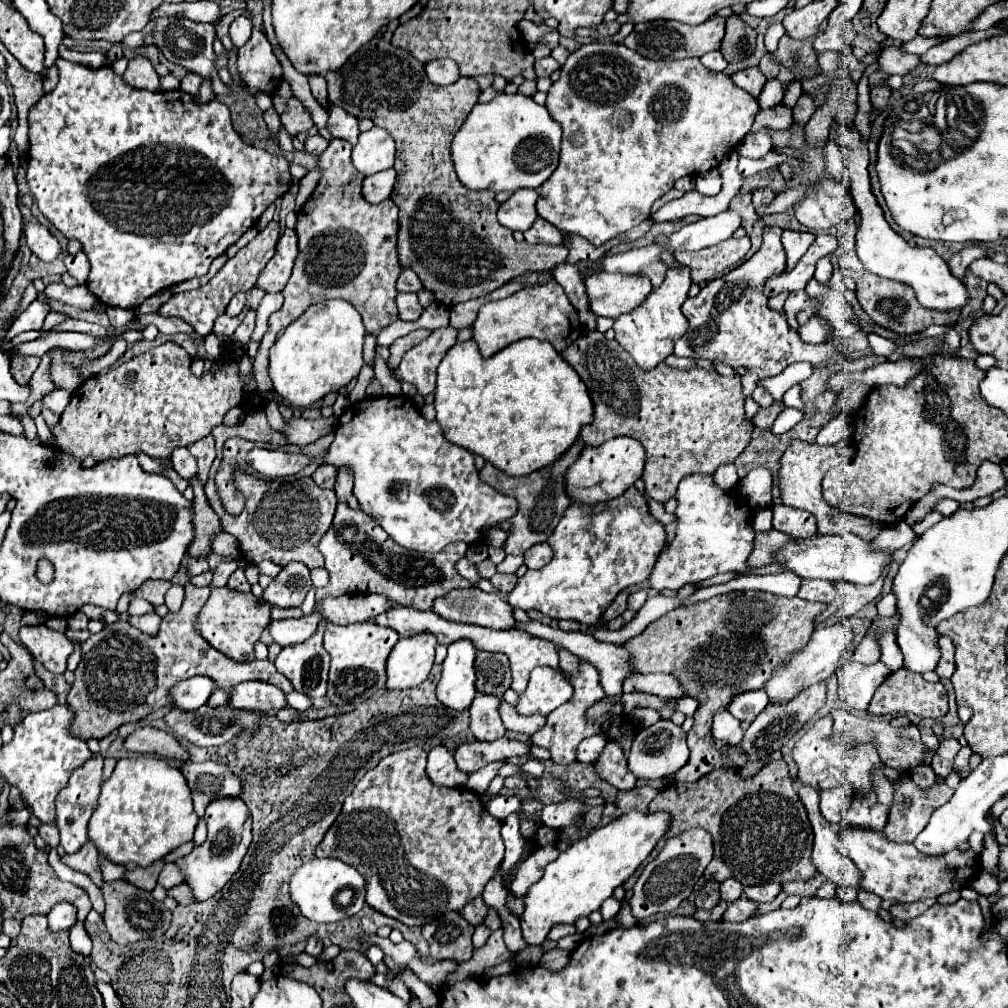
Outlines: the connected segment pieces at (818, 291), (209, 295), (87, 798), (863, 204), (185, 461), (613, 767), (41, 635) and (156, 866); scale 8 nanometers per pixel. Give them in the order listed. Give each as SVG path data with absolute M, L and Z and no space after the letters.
M815 277L807 283L807 287L805 287L805 291L811 295L811 297L823 297L823 299L827 299L827 287L825 285L821 285Z
M271 221L265 229L261 229L257 233L257 237L253 241L249 241L243 249L239 249L237 255L233 259L229 259L207 285L203 285L203 287L199 287L195 291L185 291L185 293L173 295L167 303L163 303L159 307L157 313L163 315L163 317L179 317L179 319L187 321L199 335L203 335L203 337L209 335L213 331L215 319L225 313L225 309L227 309L229 301L233 299L233 295L237 291L247 291L247 289L251 289L255 285L259 273L265 269L269 259L275 255L277 239L279 239L279 223Z
M91 755L91 759L87 759L81 767L73 769L73 773L69 775L67 785L59 791L55 805L57 805L57 829L61 833L61 847L65 853L75 853L81 849L83 843L89 841L87 837L87 821L97 805L97 795L99 795L99 787L101 787L101 769L103 769L103 757L101 755Z
M839 127L837 129L837 143L847 149L847 175L845 179L851 185L851 195L855 205L861 211L861 227L857 231L857 255L861 263L875 275L893 279L899 283L905 283L913 287L917 299L921 305L927 309L935 311L953 311L953 309L963 309L969 303L969 291L957 279L951 271L945 259L941 259L933 249L929 247L909 247L905 239L891 229L887 223L883 209L879 207L873 191L871 191L871 179L869 179L869 153L867 145L861 143L859 131L853 131L849 127Z
M177 447L177 449L173 449L171 461L173 461L175 471L177 471L181 477L185 477L185 479L191 479L191 477L197 473L195 457L189 453L187 447Z
M609 743L599 759L595 761L595 771L601 775L601 779L609 781L615 789L633 789L635 787L635 775L627 769L627 759L623 749L617 743Z
M31 625L19 629L19 639L45 669L65 673L67 659L73 653L73 643L65 635L49 629L47 625Z
M163 859L155 861L149 867L131 867L131 871L125 875L125 879L131 881L133 885L139 885L141 889L151 891L157 885L157 877L163 871L163 867L165 867L165 861Z

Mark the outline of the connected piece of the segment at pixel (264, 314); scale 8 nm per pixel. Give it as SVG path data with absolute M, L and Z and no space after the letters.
M267 293L261 299L261 303L257 307L257 323L255 323L255 331L253 331L251 339L255 339L255 341L261 341L263 339L263 335L269 329L269 315L275 313L281 305L283 305L283 295L281 293L277 293L277 295Z

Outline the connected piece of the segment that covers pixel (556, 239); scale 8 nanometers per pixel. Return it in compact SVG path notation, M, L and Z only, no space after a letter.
M537 217L535 223L531 225L531 229L525 231L525 241L527 243L553 243L553 245L559 245L563 239L563 233L551 225L549 221Z

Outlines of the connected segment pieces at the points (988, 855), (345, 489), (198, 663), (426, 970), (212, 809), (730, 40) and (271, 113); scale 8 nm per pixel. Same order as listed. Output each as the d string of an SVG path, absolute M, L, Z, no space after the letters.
M989 821L989 824L991 830L984 837L985 847L982 853L982 857L980 857L980 863L982 863L982 869L985 869L986 871L993 873L993 875L996 875L998 871L997 863L1000 853L1000 845L995 839L995 828L993 823Z
M339 469L337 483L335 483L335 493L339 503L347 503L347 497L353 495L353 477L347 469Z
M223 561L217 571L213 573L213 581L207 587L193 587L191 583L185 585L185 601L179 613L169 613L163 617L159 633L155 637L141 633L131 623L115 621L105 625L103 631L91 635L87 641L81 643L81 661L75 669L75 681L67 697L67 705L75 709L73 733L83 739L97 737L111 733L123 723L135 723L149 713L165 707L171 703L171 689L195 675L215 677L217 687L223 685L237 685L243 681L265 681L273 683L285 693L293 693L295 687L287 677L283 677L271 661L249 661L237 663L213 649L199 633L197 633L197 617L213 587L223 587L227 577L239 567L239 561Z
M411 961L409 967L429 985L441 985L445 983L445 979L451 975L451 971L455 971L459 967L459 963L455 961L435 961L433 965L425 965L421 961Z
M221 797L211 801L211 805L207 805L205 811L205 821L209 829L207 841L195 847L189 855L175 861L175 865L185 877L185 883L191 887L195 901L205 901L213 897L219 889L223 889L223 885L239 869L251 843L251 815L241 797Z
M739 15L727 17L727 33L721 43L721 53L727 61L739 61L755 51L755 33Z
M270 108L263 114L263 118L268 129L272 133L273 141L278 143L277 133L279 131L279 127L281 126L279 115L276 113L276 111L273 108Z

